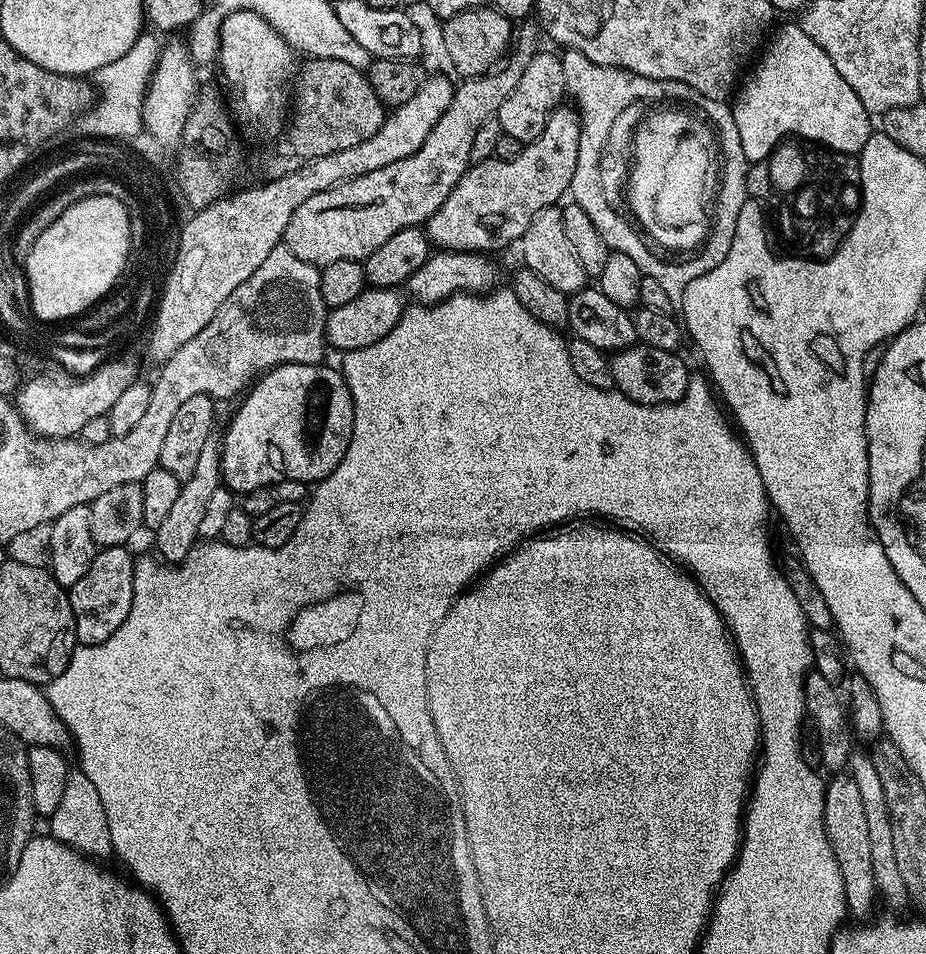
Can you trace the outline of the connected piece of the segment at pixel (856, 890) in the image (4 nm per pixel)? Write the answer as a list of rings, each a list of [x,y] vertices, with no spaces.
[[[836,774],[830,779],[824,790],[823,822],[827,836],[830,838],[831,848],[834,850],[835,860],[838,862],[839,873],[842,874],[847,913],[858,919],[855,921],[864,922],[870,918],[868,916],[874,908],[874,902],[878,900],[866,810],[858,784],[854,782],[851,775]]]

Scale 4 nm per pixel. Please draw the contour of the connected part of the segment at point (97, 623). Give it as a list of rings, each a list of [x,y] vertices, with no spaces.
[[[127,547],[100,548],[90,562],[90,570],[74,582],[68,601],[74,614],[76,644],[101,644],[122,626],[134,598],[134,556]]]

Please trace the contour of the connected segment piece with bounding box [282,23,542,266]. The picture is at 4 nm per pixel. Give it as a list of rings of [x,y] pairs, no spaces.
[[[535,23],[533,24],[524,24],[521,28],[519,25],[515,29],[510,51],[496,67],[480,76],[461,79],[459,81],[461,84],[455,85],[450,98],[450,106],[446,106],[446,112],[438,118],[434,130],[430,130],[429,136],[426,137],[426,142],[422,142],[420,149],[410,154],[410,158],[390,162],[390,166],[382,166],[382,170],[370,170],[370,174],[362,174],[353,180],[343,180],[330,190],[322,190],[306,198],[306,202],[302,202],[298,210],[294,210],[286,226],[282,241],[283,247],[298,254],[302,262],[310,262],[317,266],[339,260],[363,262],[367,256],[374,254],[374,250],[378,250],[378,246],[382,246],[382,242],[386,242],[386,238],[390,238],[390,234],[398,234],[398,230],[415,228],[427,222],[436,213],[438,206],[442,206],[442,202],[450,198],[450,190],[454,190],[454,186],[470,166],[470,145],[474,143],[474,134],[478,134],[478,126],[482,126],[482,122],[495,117],[502,102],[510,98],[510,90],[518,86],[518,78],[522,78],[522,70],[526,70],[530,58],[534,58],[534,54],[541,47],[541,29]]]

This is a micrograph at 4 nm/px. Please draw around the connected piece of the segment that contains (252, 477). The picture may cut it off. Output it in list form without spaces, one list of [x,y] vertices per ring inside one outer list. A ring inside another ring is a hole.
[[[285,362],[277,364],[275,368],[269,368],[267,372],[263,373],[247,389],[244,401],[240,404],[240,409],[232,416],[232,421],[228,424],[228,429],[224,432],[224,440],[219,441],[220,445],[220,478],[223,487],[227,488],[233,494],[243,494],[246,492],[253,492],[259,488],[269,487],[270,482],[277,480],[303,480],[305,482],[319,482],[327,478],[338,466],[338,462],[342,462],[342,458],[346,454],[346,446],[352,437],[352,395],[344,381],[343,371],[332,368],[327,368],[327,363],[321,362],[319,364],[293,364]]]

